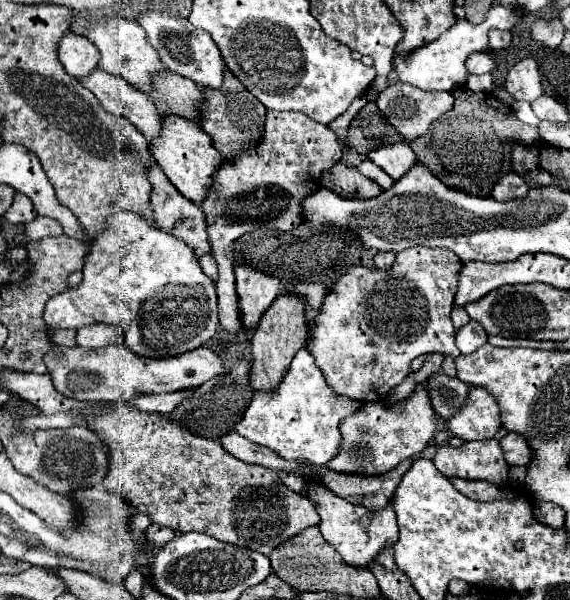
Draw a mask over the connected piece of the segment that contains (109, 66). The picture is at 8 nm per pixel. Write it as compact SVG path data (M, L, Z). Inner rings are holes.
M114 17L114 19L110 19L110 23L94 23L94 21L90 21L86 37L100 51L100 63L98 63L98 67L102 71L118 75L118 77L126 79L138 91L150 95L154 75L162 73L162 69L166 69L166 67L164 67L162 59L158 57L158 51L148 43L146 31L138 23L128 21L124 17Z

